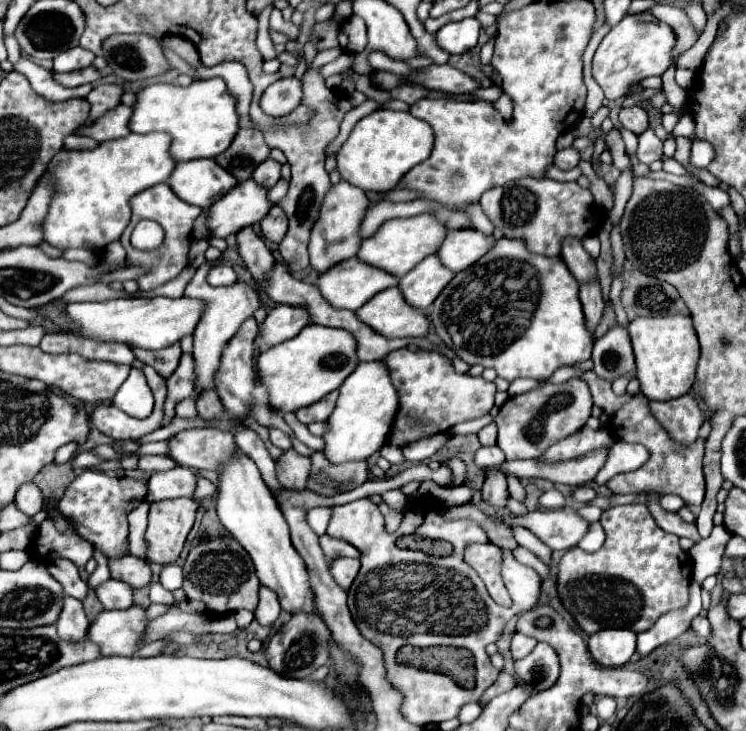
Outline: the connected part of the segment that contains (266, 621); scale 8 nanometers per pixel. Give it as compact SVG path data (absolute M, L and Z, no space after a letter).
M260 585L260 603L258 603L258 609L254 611L254 617L258 619L260 625L272 625L278 615L280 615L280 601L276 593Z

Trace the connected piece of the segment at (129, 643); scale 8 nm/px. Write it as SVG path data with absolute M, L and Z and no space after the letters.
M130 607L124 611L102 611L88 627L88 641L100 647L100 655L132 655L146 629L146 611Z

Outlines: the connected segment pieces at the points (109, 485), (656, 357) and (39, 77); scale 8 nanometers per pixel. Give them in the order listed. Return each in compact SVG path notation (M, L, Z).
M86 469L80 473L66 489L62 501L58 501L58 511L70 517L76 531L102 551L108 559L118 559L128 553L128 513L136 509L140 501L148 495L148 481L134 477L106 477L102 471Z
M688 315L638 317L630 321L628 331L636 355L640 391L654 401L668 401L686 395L694 385L696 365L700 359L700 343L692 319Z
M20 57L20 61L14 63L14 71L24 73L26 79L30 81L30 85L34 87L34 91L40 97L44 97L46 101L52 101L52 103L56 103L56 99L66 101L66 99L72 99L72 97L86 97L92 89L92 85L80 85L80 87L74 87L74 89L68 89L68 87L56 89L54 71L48 71L48 69L36 65L34 61L26 59L26 57Z

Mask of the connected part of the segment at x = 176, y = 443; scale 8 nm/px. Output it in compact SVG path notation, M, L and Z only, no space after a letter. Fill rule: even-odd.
M190 429L170 439L170 457L178 465L218 471L222 461L232 457L236 443L232 433L218 429Z

